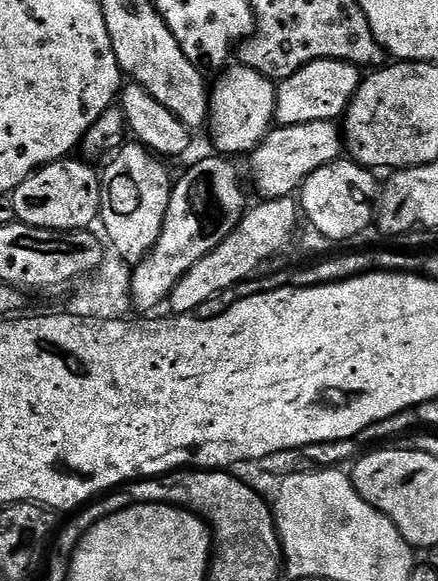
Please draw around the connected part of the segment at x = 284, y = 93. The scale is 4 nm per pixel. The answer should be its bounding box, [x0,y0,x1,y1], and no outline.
[275,61,361,126]

